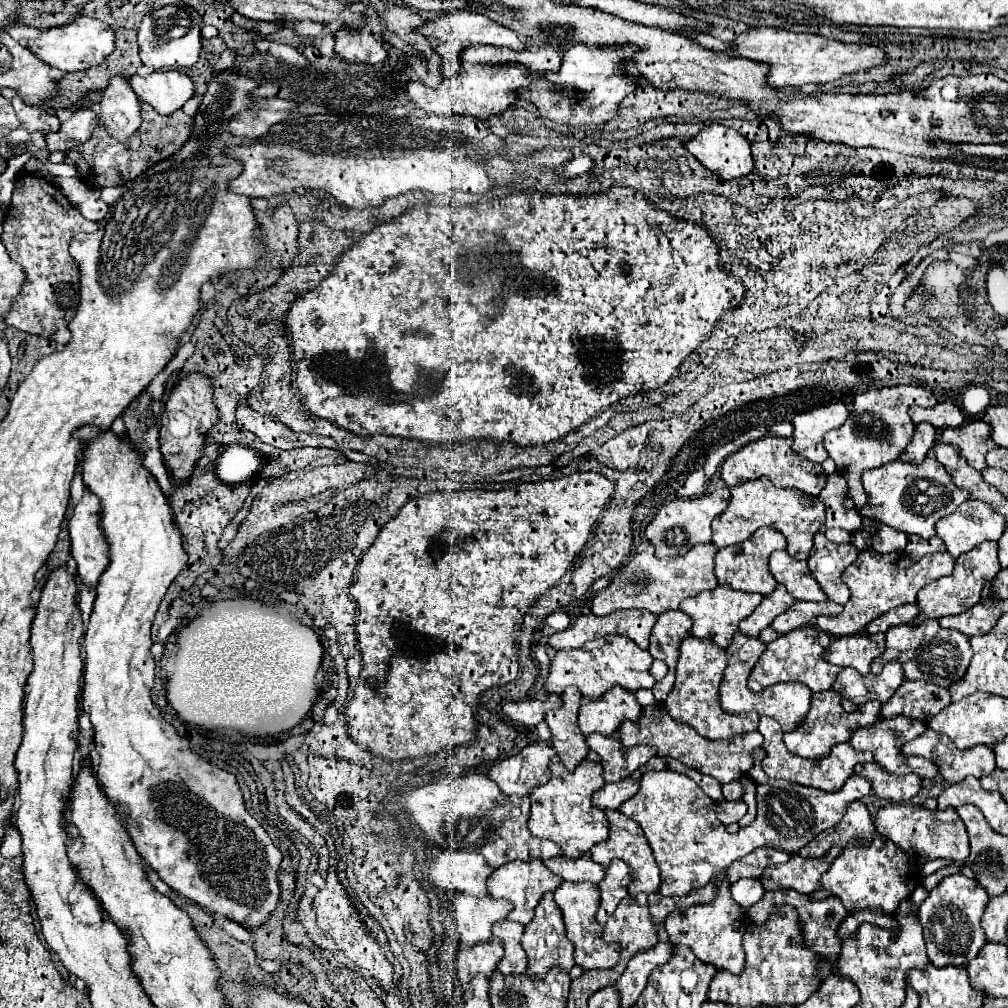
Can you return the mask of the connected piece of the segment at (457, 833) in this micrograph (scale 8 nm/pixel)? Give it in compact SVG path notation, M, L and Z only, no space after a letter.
M470 773L456 779L442 779L402 795L412 821L426 833L428 839L446 849L462 849L484 855L490 867L522 859L552 859L560 857L560 847L554 841L532 837L528 831L530 801L524 797L504 797L498 785L482 773Z

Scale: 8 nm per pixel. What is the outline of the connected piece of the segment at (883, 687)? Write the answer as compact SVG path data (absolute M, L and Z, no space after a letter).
M898 661L886 663L880 675L868 673L862 675L856 669L842 669L836 683L832 685L834 691L838 691L842 697L850 699L854 705L878 699L880 703L886 703L896 689L904 683L904 669Z

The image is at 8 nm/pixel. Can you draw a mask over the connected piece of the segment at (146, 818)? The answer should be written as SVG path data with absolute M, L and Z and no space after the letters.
M90 425L80 427L72 435L84 443L82 461L80 461L84 485L94 495L98 495L100 501L102 501L102 527L104 527L104 533L106 533L108 543L110 543L110 565L102 573L100 583L96 587L94 611L90 615L90 623L88 623L88 629L86 629L86 635L84 635L84 643L82 643L82 647L84 647L84 687L82 687L82 699L84 699L84 711L90 715L90 721L92 721L92 727L94 727L94 741L96 741L96 751L98 751L98 757L100 757L98 759L98 767L96 767L98 781L102 783L104 793L106 793L106 797L110 801L122 803L122 805L126 805L130 809L130 815L128 815L128 821L126 821L128 823L128 833L132 835L132 841L134 841L138 853L142 855L142 859L160 875L160 879L170 889L174 889L178 895L182 895L186 899L192 899L196 905L208 909L210 913L218 913L218 915L222 915L222 917L226 917L226 919L230 919L234 923L240 923L242 927L260 927L260 925L264 925L272 917L272 913L274 913L274 909L278 905L278 899L280 899L278 869L280 869L280 863L282 863L282 853L272 843L268 833L260 827L260 823L246 811L244 797L242 797L242 791L240 791L240 787L236 783L236 777L232 773L220 769L220 767L210 765L206 759L202 759L198 753L194 753L190 743L188 743L188 737L178 733L160 715L160 711L154 707L152 697L150 697L150 691L152 691L152 685L154 685L154 657L150 653L150 647L152 647L150 627L152 627L154 615L156 615L156 611L160 607L160 601L166 595L166 589L170 587L174 577L186 565L186 553L184 553L182 543L180 543L180 531L174 525L174 519L172 519L172 513L170 513L170 505L168 505L166 497L162 495L162 489L160 489L158 481L144 467L144 455L134 447L134 443L128 437L116 437L114 431L102 431L98 427L94 427L94 425L92 427Z

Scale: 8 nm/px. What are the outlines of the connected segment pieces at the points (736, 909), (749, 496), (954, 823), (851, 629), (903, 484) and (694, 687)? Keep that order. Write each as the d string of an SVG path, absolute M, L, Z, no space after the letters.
M724 871L716 873L716 877L712 879L714 887L718 887L714 901L706 903L706 905L692 905L684 911L676 911L670 913L666 917L666 931L672 943L676 945L688 945L694 955L704 961L704 963L712 963L718 969L722 967L732 967L726 969L730 973L740 973L744 969L744 949L742 949L742 935L750 923L748 913L732 899L730 895L730 881L726 877Z
M766 477L746 481L738 487L732 487L730 491L732 491L732 499L726 511L720 517L716 517L712 523L712 531L714 531L712 543L718 549L742 543L762 525L770 525L786 537L788 553L794 559L806 559L810 555L814 533L818 533L824 527L824 519L826 519L824 503L818 497L808 497L798 489L778 489Z
M888 805L878 811L878 831L884 837L892 839L898 847L902 847L908 859L916 865L926 863L930 859L948 859L948 861L962 863L968 859L968 853L970 853L966 827L958 817L956 809L952 807L944 811L940 809L930 811L922 805Z
M874 549L860 551L856 563L852 563L844 571L844 583L850 587L850 601L844 605L844 611L836 617L818 617L818 629L830 633L830 635L856 635L862 631L870 621L880 617L892 607L914 603L916 593L920 587L928 585L930 581L936 581L940 577L946 577L952 573L956 559L944 551L944 553L932 553L928 557L922 557L920 561L912 561L906 553L876 553Z
M926 457L920 465L896 459L880 469L864 471L862 485L868 493L868 501L859 511L862 517L884 523L906 535L920 535L922 539L936 535L936 521L954 513L964 501L970 499L970 493L956 487L948 471L934 457Z
M688 637L680 645L680 661L676 669L676 685L666 699L666 711L682 721L692 725L700 735L708 739L730 739L736 733L748 733L758 729L758 713L740 713L732 715L720 707L720 683L726 669L726 649L718 647L708 639Z

